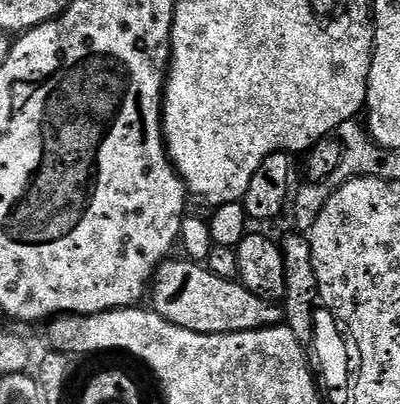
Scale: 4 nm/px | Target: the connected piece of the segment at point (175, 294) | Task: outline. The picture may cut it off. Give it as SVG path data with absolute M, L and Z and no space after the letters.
M170 259L157 268L153 274L151 288L147 297L151 304L152 312L159 314L163 319L175 323L175 327L183 327L187 331L196 333L242 333L252 329L270 329L273 325L280 325L283 321L283 309L278 302L260 301L251 291L247 291L240 280L219 279L204 264L188 259Z

